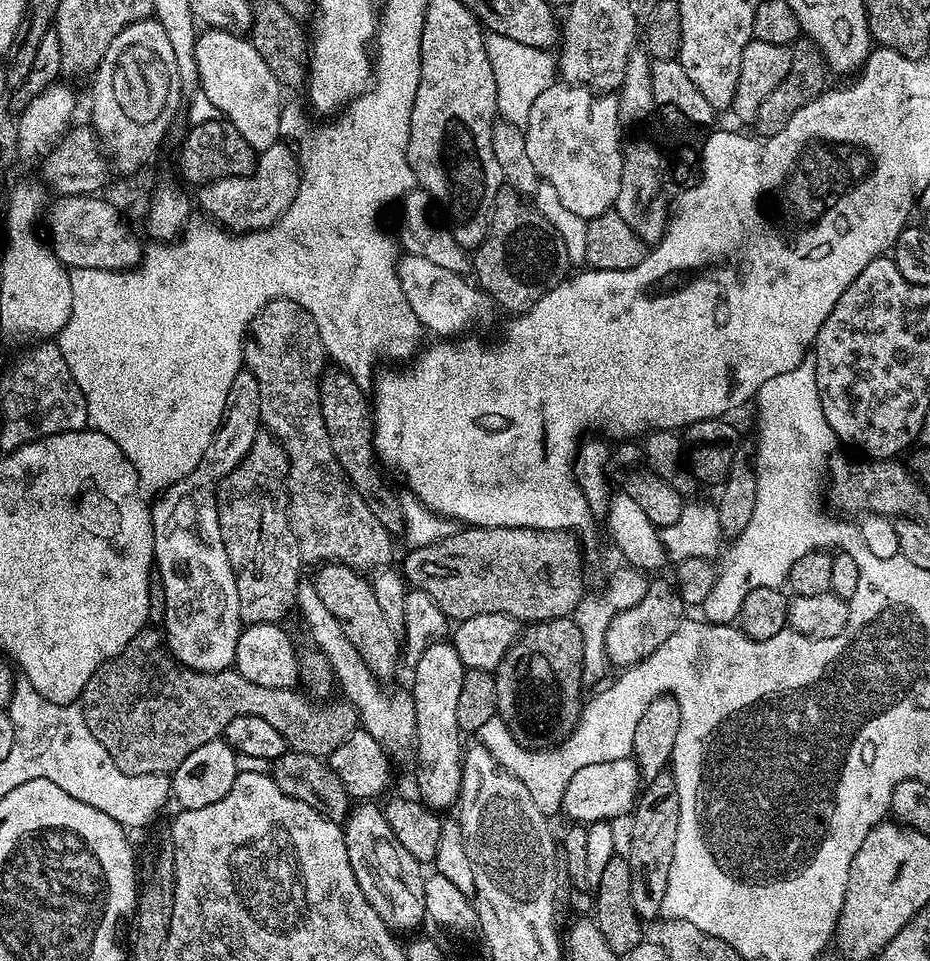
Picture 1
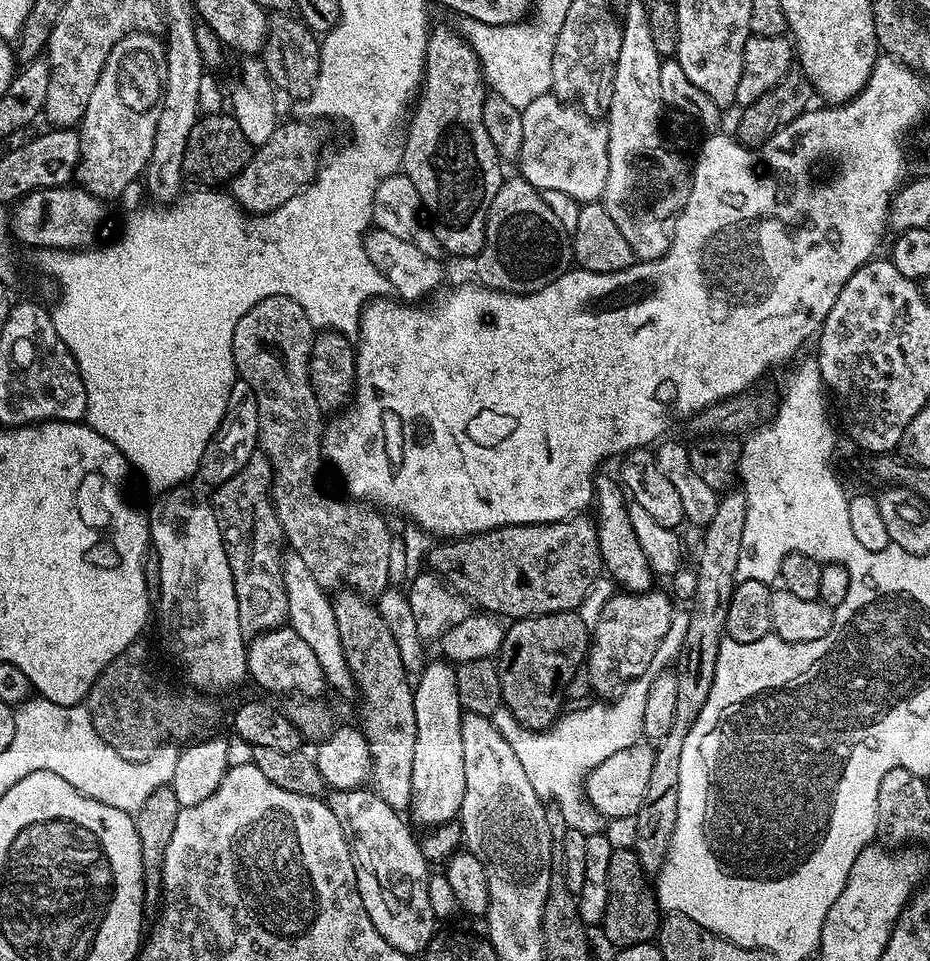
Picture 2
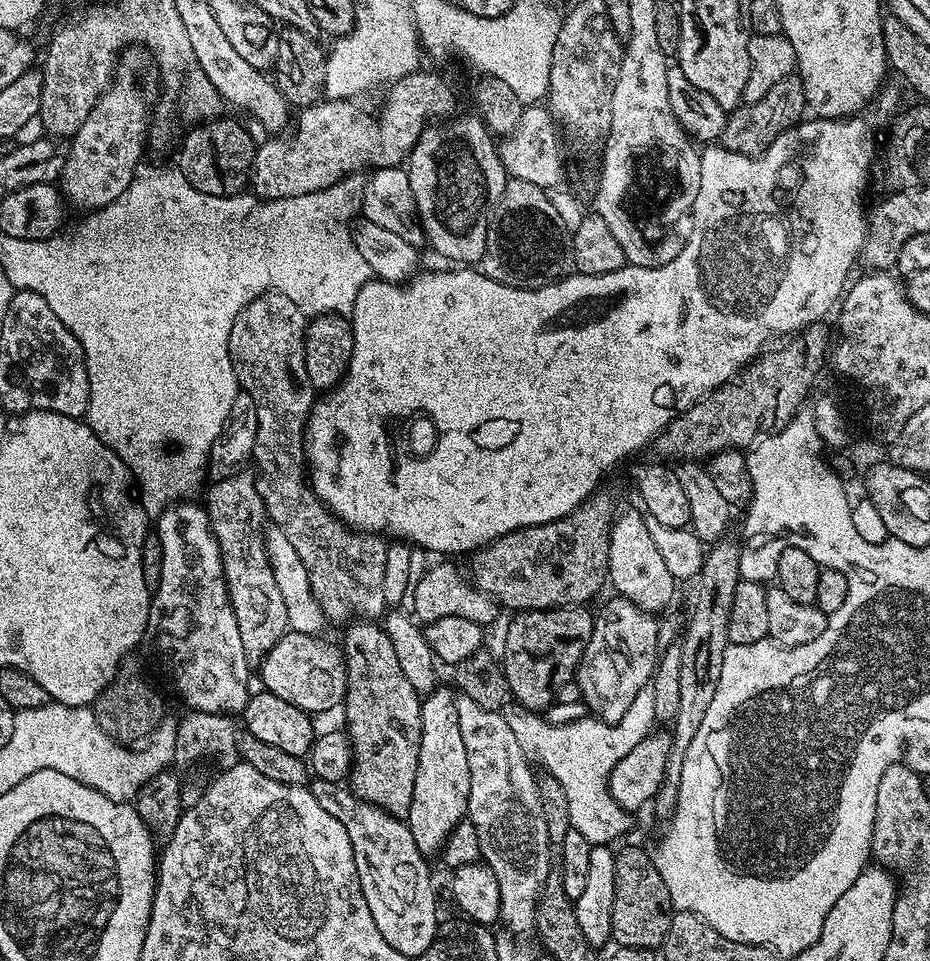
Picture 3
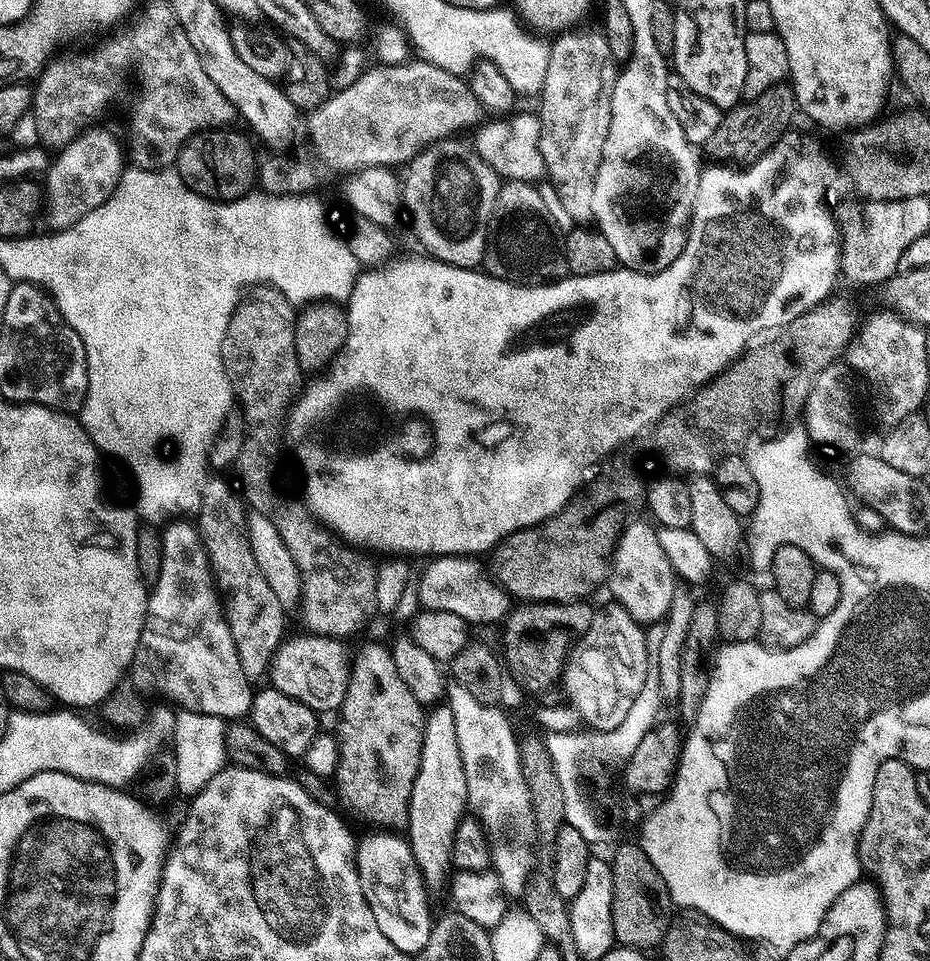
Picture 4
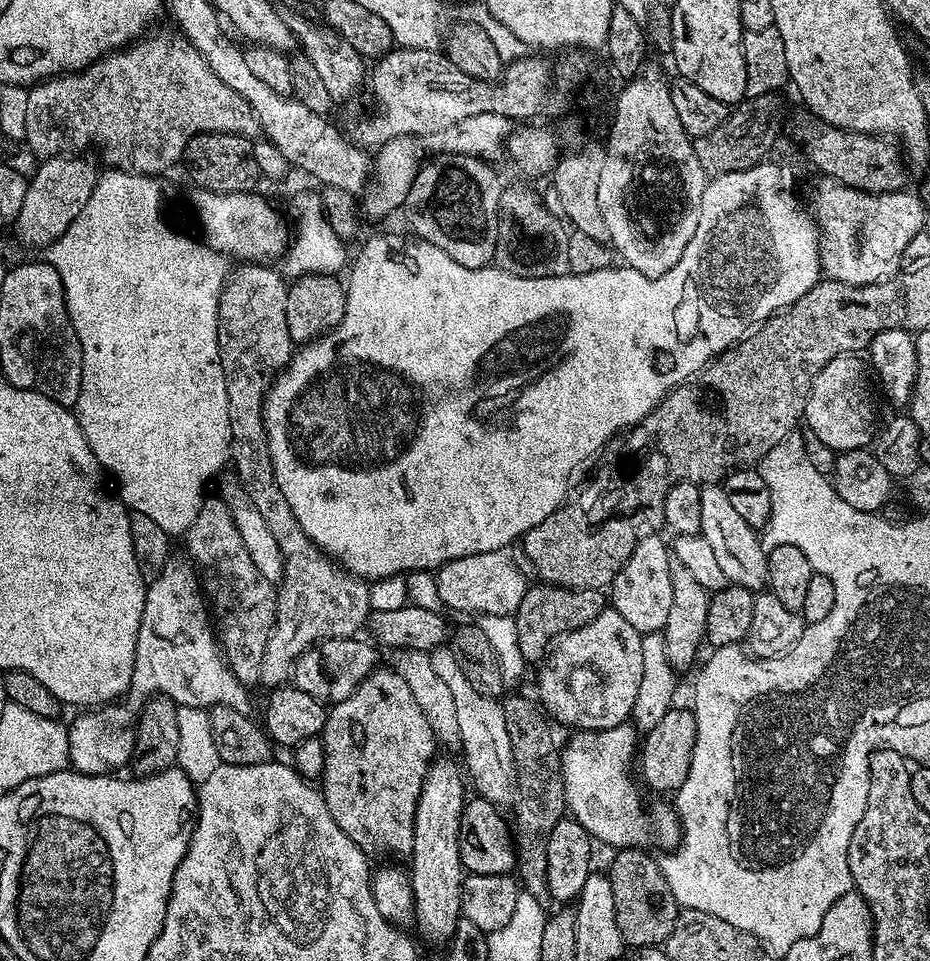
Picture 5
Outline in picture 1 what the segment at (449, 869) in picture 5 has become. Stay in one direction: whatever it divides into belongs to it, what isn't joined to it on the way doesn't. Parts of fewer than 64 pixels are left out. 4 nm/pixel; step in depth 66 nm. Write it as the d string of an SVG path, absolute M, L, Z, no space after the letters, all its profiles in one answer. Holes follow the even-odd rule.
M432 642L429 643L427 650L417 660L414 665L416 673L412 676L410 691L413 696L414 714L417 715L417 736L414 751L416 764L416 788L419 799L426 802L428 808L432 810L442 807L448 808L457 803L460 799L460 779L462 778L462 733L458 726L458 698L462 695L462 684L465 674L465 666L462 658L458 658L458 652L454 650L451 642ZM432 792L448 792L439 800L432 796Z

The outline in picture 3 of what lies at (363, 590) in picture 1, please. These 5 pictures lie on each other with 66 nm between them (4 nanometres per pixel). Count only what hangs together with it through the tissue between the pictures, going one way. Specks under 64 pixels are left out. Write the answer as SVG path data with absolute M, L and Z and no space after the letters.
M352 622L344 630L342 651L348 671L348 689L344 695L342 713L344 712L344 720L348 723L346 731L352 743L350 788L366 802L383 808L392 816L404 818L407 817L410 802L414 798L414 778L418 774L422 696L414 690L414 686L410 686L410 682L406 682L406 674L402 674L402 666L394 654L394 642L390 642L379 623Z

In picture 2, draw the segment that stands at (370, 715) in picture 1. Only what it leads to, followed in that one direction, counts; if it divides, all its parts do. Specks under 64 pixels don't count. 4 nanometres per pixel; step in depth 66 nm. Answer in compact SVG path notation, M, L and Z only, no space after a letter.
M291 550L283 553L284 585L286 586L286 602L288 603L287 623L318 654L318 662L322 665L325 685L332 688L338 695L348 698L355 697L356 680L352 677L350 666L346 662L346 654L342 650L342 638L338 638L338 618L334 618L332 596L320 585L318 578L310 574L306 562L296 552Z

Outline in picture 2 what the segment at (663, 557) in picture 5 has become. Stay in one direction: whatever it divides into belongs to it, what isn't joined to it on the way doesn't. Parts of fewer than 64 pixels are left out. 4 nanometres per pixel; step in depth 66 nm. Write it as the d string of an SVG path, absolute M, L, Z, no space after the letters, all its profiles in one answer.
M600 472L593 477L593 495L594 508L598 510L596 521L601 563L605 566L607 573L627 593L639 594L651 591L654 573L649 566L648 559L638 545L637 535L633 532L633 526L630 525L627 509L628 498L623 485L618 480L616 482L612 477Z

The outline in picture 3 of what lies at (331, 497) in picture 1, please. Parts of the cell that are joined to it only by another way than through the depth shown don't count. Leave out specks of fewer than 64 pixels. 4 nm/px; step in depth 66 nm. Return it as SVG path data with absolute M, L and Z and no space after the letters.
M269 290L263 292L258 298L254 298L238 313L234 318L234 326L230 330L228 349L230 350L230 362L234 366L236 382L247 395L251 396L254 406L256 407L256 417L258 418L254 460L255 463L258 462L264 467L264 476L268 479L264 484L264 488L262 484L262 508L266 513L266 516L268 512L269 517L267 519L271 521L271 523L280 525L280 529L286 534L286 538L290 538L291 544L294 545L294 550L298 550L298 558L302 558L302 566L306 566L306 574L310 578L310 590L314 590L316 607L325 621L331 622L331 620L333 620L334 623L341 623L340 625L343 625L345 622L355 621L357 618L380 618L383 617L386 612L386 607L384 608L384 579L388 576L387 542L389 543L389 541L385 539L383 535L375 532L358 532L355 528L350 528L348 525L343 524L343 522L316 497L316 493L312 491L309 477L306 475L306 432L304 427L307 425L309 415L314 407L314 389L312 385L308 383L308 375L306 374L306 350L304 349L305 327L306 313L304 309L301 308L299 304L295 304L286 294Z

